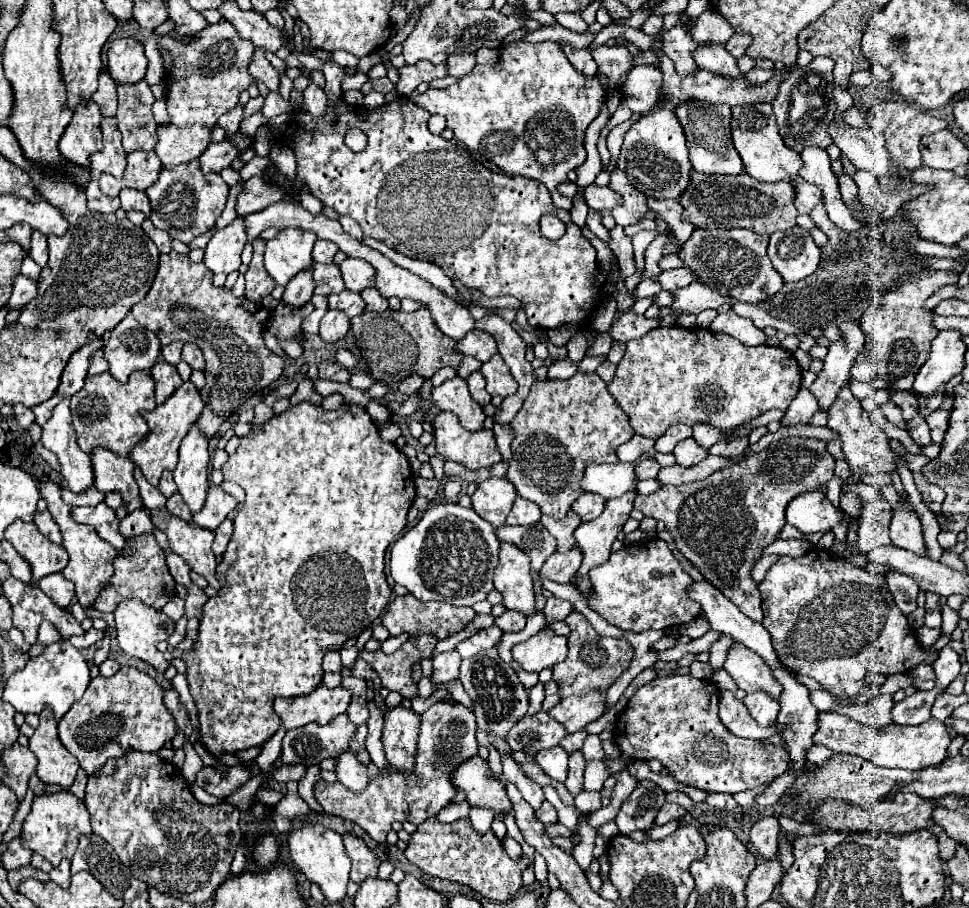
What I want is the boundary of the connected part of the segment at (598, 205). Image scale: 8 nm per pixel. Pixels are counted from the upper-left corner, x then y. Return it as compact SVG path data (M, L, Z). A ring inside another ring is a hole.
M590 184L590 186L586 186L584 196L586 196L588 208L594 208L594 210L598 210L598 212L602 212L602 210L610 212L610 210L614 210L616 206L622 204L620 194L618 194L618 192L612 192L608 186Z

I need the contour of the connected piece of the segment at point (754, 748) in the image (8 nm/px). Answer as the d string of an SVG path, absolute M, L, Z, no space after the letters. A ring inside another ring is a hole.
M676 674L676 676L664 676L654 678L652 682L644 684L628 702L626 710L618 716L616 734L614 740L624 756L638 758L638 760L650 760L658 758L666 768L670 768L672 776L684 784L694 788L720 788L720 790L708 790L708 792L740 792L748 788L756 788L766 782L772 782L775 778L786 772L790 761L788 753L781 747L773 744L762 744L758 740L738 738L718 718L718 688L710 680L700 680L690 674Z

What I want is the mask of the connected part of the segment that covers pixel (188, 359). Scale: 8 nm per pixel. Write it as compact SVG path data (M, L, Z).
M184 344L182 360L184 360L186 364L190 364L192 368L204 370L204 356L202 356L202 352L200 352L200 348L198 348L196 344Z

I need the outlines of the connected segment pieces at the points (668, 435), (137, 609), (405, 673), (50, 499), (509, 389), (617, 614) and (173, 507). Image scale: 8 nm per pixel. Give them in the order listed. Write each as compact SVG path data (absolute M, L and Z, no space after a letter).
M674 424L674 426L670 426L670 428L656 440L654 450L656 450L656 452L672 452L672 448L674 448L680 440L684 440L684 438L688 438L688 436L692 436L692 430L690 430L688 426L684 426L684 424Z
M122 600L118 604L118 608L114 610L114 616L116 616L116 640L118 640L118 646L128 656L136 656L136 658L152 664L156 670L164 672L168 668L168 662L166 662L160 646L162 646L164 640L168 640L172 636L176 622L172 618L168 618L164 612L148 608L140 600Z
M420 634L408 638L390 656L382 654L380 650L376 652L360 650L360 656L376 670L376 674L382 680L382 686L400 692L404 698L414 698L418 696L418 692L416 692L416 682L412 680L412 664L420 662L424 656L430 658L434 644L436 644L434 636Z
M44 482L40 484L40 496L46 500L48 504L48 512L52 514L52 518L56 520L56 524L60 526L60 532L64 536L64 548L70 554L70 562L64 568L64 576L68 580L72 580L76 584L76 596L80 600L80 606L92 606L94 598L98 596L100 588L104 584L108 584L114 568L112 568L112 560L116 558L116 548L112 548L112 544L100 540L100 536L96 536L94 528L88 528L86 524L76 524L72 520L72 506L66 504L62 500L62 486L56 482Z
M496 354L492 360L488 360L480 370L486 378L486 390L492 396L502 396L504 398L504 396L516 392L518 382L510 374L510 368L506 366L506 362L502 360L500 354Z
M660 538L626 544L618 552L612 552L606 564L592 568L590 582L594 590L590 608L622 630L644 632L684 626L700 614L700 604L688 596L688 588L694 584L692 576L682 568L682 564L672 556L668 544Z
M176 492L176 494L172 494L172 498L168 498L166 500L166 508L172 512L172 514L176 514L178 518L184 518L186 522L190 522L192 520L192 514L190 514L190 510L188 510L188 506L182 502L182 496Z

